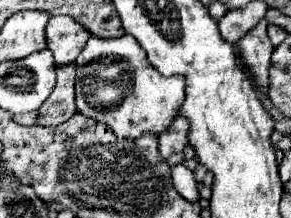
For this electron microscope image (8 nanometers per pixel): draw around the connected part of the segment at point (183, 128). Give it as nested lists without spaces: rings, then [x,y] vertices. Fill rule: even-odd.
[[[178,116],[170,126],[170,130],[158,136],[160,154],[170,166],[178,166],[184,162],[184,148],[188,146],[186,144],[188,130],[190,130],[190,122],[184,116]]]

